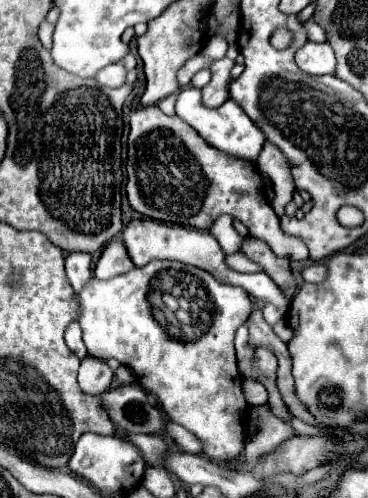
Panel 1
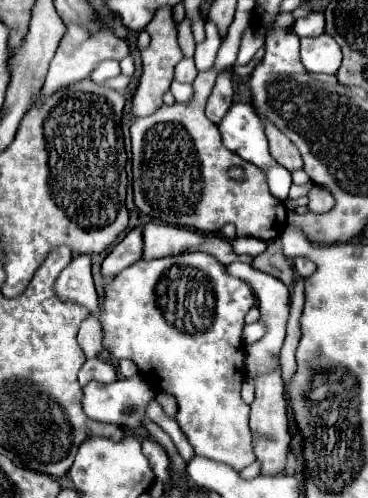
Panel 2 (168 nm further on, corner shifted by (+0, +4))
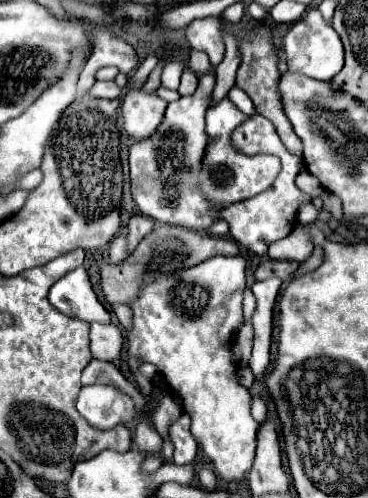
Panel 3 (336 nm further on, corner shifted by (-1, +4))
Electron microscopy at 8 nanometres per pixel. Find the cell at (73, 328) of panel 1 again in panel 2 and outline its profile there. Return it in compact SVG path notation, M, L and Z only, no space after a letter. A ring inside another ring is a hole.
M88 316L78 332L78 344L84 350L86 358L96 358L104 348L102 348L102 328L96 316Z

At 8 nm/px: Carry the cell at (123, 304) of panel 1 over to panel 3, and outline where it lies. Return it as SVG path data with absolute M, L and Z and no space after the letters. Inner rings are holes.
M213 256L197 266L187 268L185 272L181 272L181 276L169 272L149 272L149 282L145 282L137 298L129 304L129 308L133 310L133 328L127 332L127 356L157 366L171 392L175 392L183 400L183 412L191 416L191 434L197 440L199 448L213 462L219 476L227 482L239 482L247 476L253 464L253 440L257 434L257 422L253 420L249 410L249 390L239 384L237 364L233 362L235 336L243 324L243 292L243 256ZM179 282L185 282L187 286L187 300L183 312L173 304L173 292L179 286Z

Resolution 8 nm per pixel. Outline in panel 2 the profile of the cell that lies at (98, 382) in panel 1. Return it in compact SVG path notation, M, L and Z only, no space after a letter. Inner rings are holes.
M92 358L92 360L86 360L84 366L80 368L78 372L78 380L80 380L80 386L86 386L90 380L100 380L100 382L112 382L116 380L116 370L112 364L106 364L102 362L100 358Z

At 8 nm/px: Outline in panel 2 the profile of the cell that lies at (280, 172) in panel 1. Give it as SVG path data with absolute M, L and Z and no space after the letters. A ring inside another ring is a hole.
M260 118L262 122L264 122L264 132L266 132L266 138L268 138L268 146L270 146L270 154L272 154L272 158L278 162L278 164L282 164L286 170L298 170L298 168L302 168L302 158L300 158L300 152L298 152L298 148L288 140L288 136L284 136L270 120L264 120L264 118Z

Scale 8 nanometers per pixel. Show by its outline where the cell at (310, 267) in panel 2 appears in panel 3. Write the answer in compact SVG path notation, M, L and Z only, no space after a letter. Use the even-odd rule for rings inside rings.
M293 232L287 238L281 238L279 242L273 242L269 246L269 258L277 260L295 260L305 262L313 252L313 242L303 232Z

